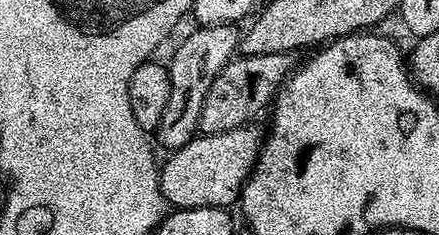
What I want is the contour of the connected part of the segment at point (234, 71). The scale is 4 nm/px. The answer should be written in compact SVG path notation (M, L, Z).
M289 52L281 54L257 54L256 56L236 55L213 78L213 86L209 86L209 94L205 94L205 106L201 106L199 132L204 136L221 134L225 130L242 128L250 125L251 120L263 107L274 101L279 89L287 83L288 76L297 67L296 57Z

